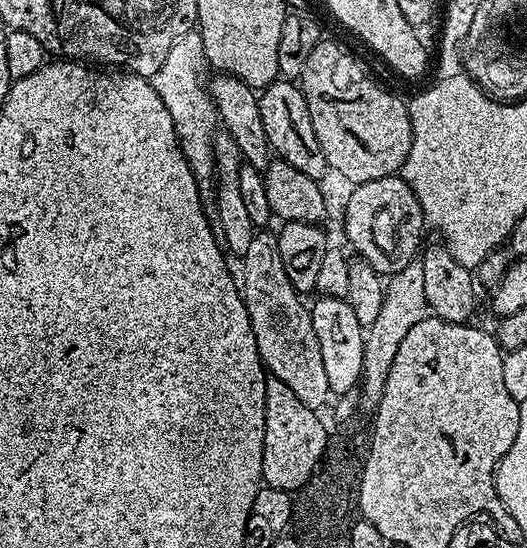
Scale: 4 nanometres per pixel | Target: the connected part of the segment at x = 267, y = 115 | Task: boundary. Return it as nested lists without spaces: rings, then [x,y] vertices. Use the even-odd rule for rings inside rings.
[[[275,80],[258,94],[258,107],[260,108],[260,121],[264,124],[266,138],[270,142],[271,151],[281,161],[292,164],[296,172],[304,172],[304,176],[325,179],[328,167],[324,153],[320,150],[320,143],[312,130],[312,119],[308,114],[308,106],[301,89],[293,81]]]

